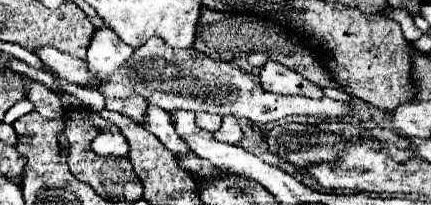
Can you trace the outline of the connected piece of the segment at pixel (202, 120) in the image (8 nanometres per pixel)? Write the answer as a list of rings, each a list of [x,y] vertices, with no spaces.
[[[197,113],[197,125],[205,131],[215,133],[217,127],[221,127],[221,117],[219,115],[211,115],[211,113]]]

